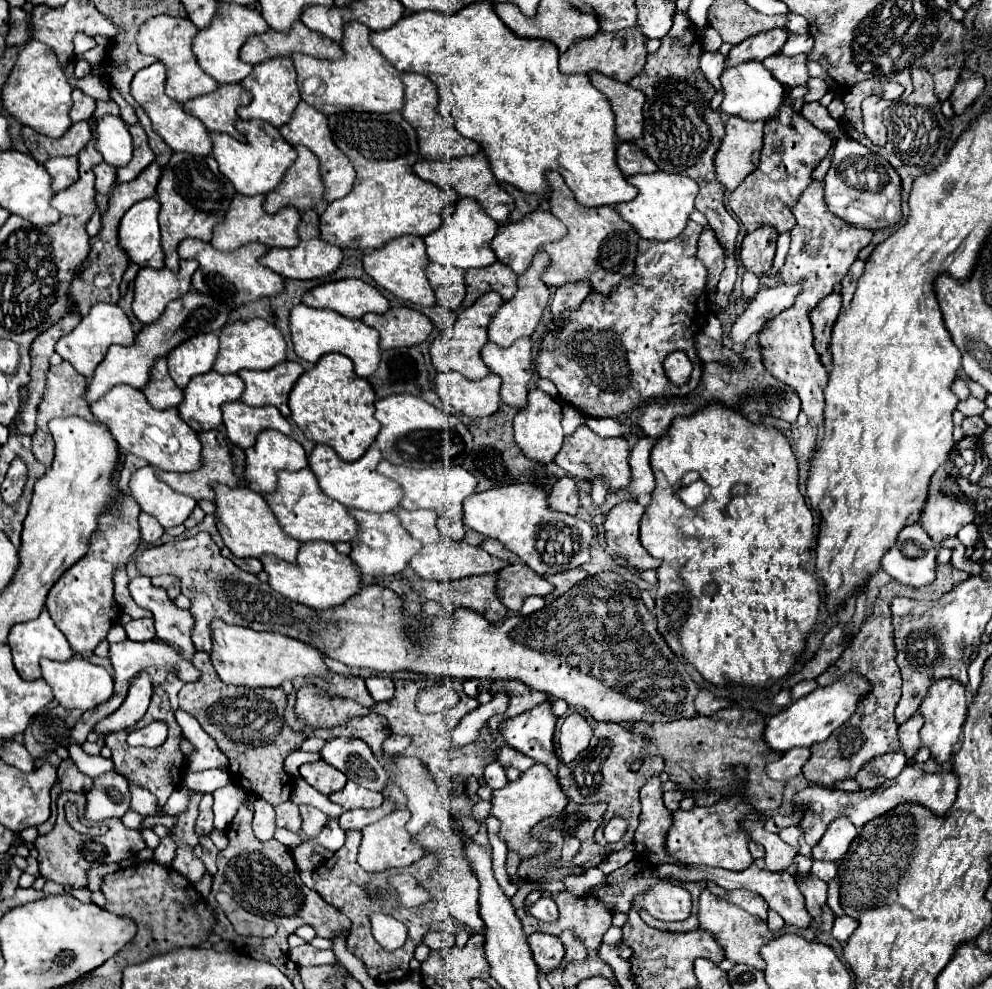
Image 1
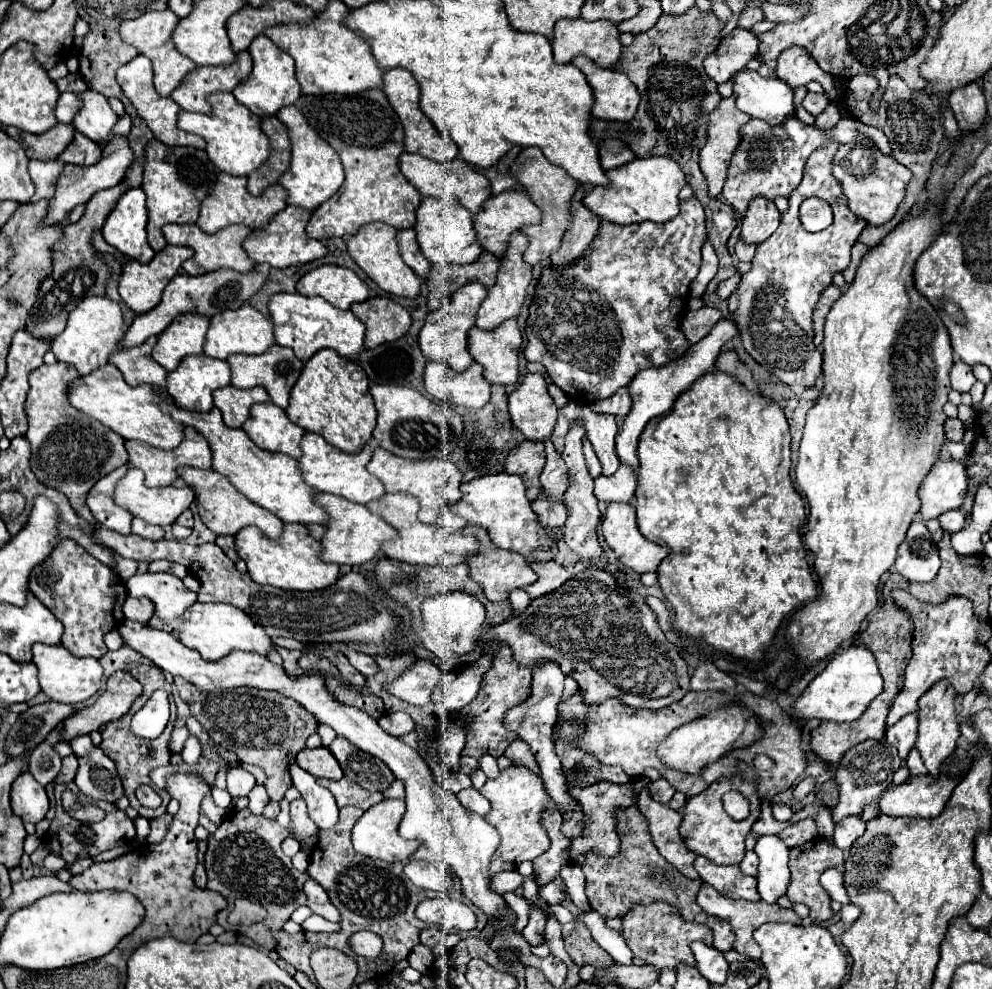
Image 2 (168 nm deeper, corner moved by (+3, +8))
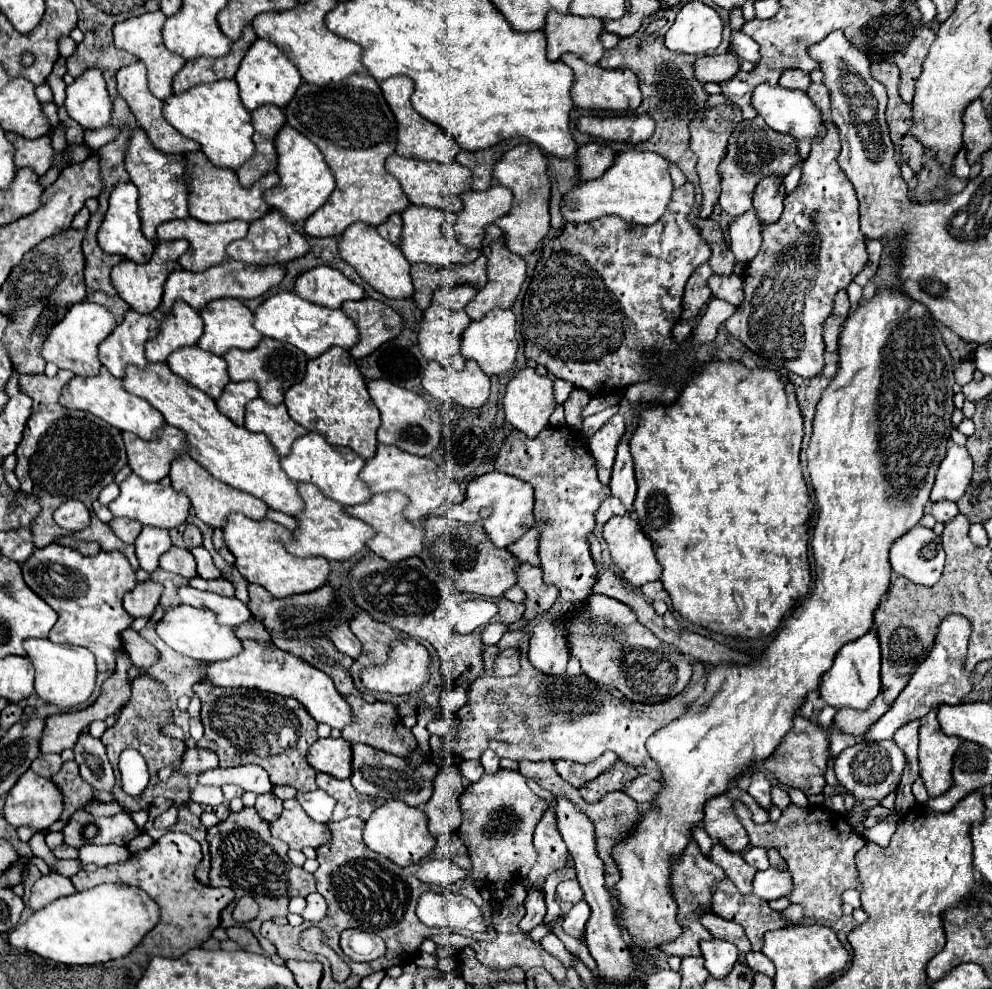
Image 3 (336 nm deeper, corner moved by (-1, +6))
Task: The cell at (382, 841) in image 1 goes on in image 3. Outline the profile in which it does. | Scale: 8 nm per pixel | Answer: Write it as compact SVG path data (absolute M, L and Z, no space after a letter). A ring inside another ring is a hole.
M391 800L391 802L379 806L371 814L371 818L365 822L363 840L369 850L387 856L389 860L393 860L399 866L409 866L409 864L419 862L425 856L429 856L435 848L435 838L427 830L425 812L419 808L413 808L405 802L399 802L399 800Z

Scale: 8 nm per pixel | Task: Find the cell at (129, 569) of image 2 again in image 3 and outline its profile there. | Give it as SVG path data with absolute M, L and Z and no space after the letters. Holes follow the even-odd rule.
M59 370L59 374L55 378L47 378L45 374L37 374L37 376L19 376L19 390L27 396L31 396L33 400L33 420L29 420L29 428L25 428L23 432L23 440L21 444L17 446L15 450L15 456L17 456L17 466L15 466L15 474L19 478L19 484L21 484L21 492L25 494L31 494L37 498L39 506L41 506L41 512L37 514L37 518L33 518L33 528L31 528L31 534L33 534L33 544L37 548L43 548L51 542L55 542L57 536L71 536L75 540L81 540L81 542L97 542L101 546L101 550L119 550L127 556L129 564L133 570L139 568L137 564L137 558L135 558L135 546L131 544L125 544L123 540L119 540L111 528L107 524L103 524L99 518L93 516L93 510L91 510L91 504L93 500L99 496L99 492L113 482L115 474L127 464L127 454L125 454L125 446L123 446L123 440L121 440L121 432L117 428L113 428L111 424L103 422L101 418L93 416L93 414L87 414L87 412L71 412L67 408L63 408L59 404L59 392L61 388L73 378L73 372L69 370ZM67 500L81 500L89 510L91 510L91 524L81 530L81 532L65 532L63 528L59 528L53 520L53 512Z

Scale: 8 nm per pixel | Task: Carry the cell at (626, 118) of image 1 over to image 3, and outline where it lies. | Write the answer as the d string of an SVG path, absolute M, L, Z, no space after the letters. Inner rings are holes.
M573 54L561 56L561 62L573 68L575 82L571 88L571 98L577 108L583 110L605 110L605 112L633 112L641 104L641 90L639 80L631 70L605 70L597 64L585 64L581 58Z

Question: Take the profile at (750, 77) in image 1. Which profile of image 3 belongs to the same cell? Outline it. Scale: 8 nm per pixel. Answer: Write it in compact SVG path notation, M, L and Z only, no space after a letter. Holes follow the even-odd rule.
M761 84L753 94L753 106L775 132L791 134L795 140L805 140L805 138L817 140L817 138L823 138L827 132L821 110L809 100L805 92L791 92L789 88L781 88L781 86L773 88L773 86Z

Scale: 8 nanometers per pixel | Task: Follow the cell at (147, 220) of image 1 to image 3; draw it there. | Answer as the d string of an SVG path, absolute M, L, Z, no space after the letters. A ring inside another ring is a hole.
M131 182L117 184L113 188L113 192L109 196L107 214L97 232L97 244L109 254L121 254L123 258L133 260L133 262L145 262L153 254L155 244L151 240L147 240L141 232L141 222L139 222L139 214L137 214L137 188Z

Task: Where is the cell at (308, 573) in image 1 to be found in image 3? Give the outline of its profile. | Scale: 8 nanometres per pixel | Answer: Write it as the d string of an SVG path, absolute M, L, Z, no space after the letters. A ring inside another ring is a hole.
M231 514L223 526L223 540L231 554L235 556L235 566L239 574L251 582L263 586L277 598L287 598L293 594L313 592L327 582L329 562L319 556L299 558L285 550L285 542L291 540L291 532L271 520L251 520L241 514Z

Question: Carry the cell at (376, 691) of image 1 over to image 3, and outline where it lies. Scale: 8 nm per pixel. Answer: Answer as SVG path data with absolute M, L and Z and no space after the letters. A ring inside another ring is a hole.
M349 622L335 626L333 630L329 630L327 636L333 640L333 644L335 644L335 648L339 652L343 652L343 654L347 654L351 658L357 658L361 654L361 644L355 638L355 634L349 630Z

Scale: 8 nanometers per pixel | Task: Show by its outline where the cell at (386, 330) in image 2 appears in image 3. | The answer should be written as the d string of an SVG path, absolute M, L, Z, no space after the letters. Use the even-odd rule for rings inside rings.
M363 298L357 302L345 302L341 310L355 322L359 330L359 342L349 350L349 354L359 360L369 356L387 340L393 340L401 332L401 318L393 308L379 300Z

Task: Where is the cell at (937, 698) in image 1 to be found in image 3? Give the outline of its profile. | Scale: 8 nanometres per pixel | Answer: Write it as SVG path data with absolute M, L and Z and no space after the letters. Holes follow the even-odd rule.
M935 710L921 718L919 728L919 768L929 796L941 796L953 784L951 768L959 746L957 736L947 736L937 724Z

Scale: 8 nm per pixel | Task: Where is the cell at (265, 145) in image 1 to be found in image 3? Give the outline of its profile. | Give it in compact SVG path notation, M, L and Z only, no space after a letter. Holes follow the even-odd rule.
M217 80L215 84L197 84L181 94L163 100L165 120L185 138L195 140L211 164L221 168L239 168L253 156L253 126L251 116L239 100L235 80Z

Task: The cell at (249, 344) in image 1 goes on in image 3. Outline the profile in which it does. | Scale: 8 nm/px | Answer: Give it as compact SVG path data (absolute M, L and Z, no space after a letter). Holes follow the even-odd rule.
M237 298L211 300L203 310L199 310L199 314L205 322L205 330L197 344L223 348L205 348L207 352L217 352L223 356L229 348L251 350L259 344L261 334L253 328L253 312Z

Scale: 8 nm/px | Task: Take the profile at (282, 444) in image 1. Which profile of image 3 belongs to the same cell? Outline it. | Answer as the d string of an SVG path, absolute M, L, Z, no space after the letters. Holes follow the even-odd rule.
M255 398L247 404L245 428L249 432L263 432L279 456L289 454L289 448L295 442L295 438L307 432L287 414L285 404L273 406L261 398Z

